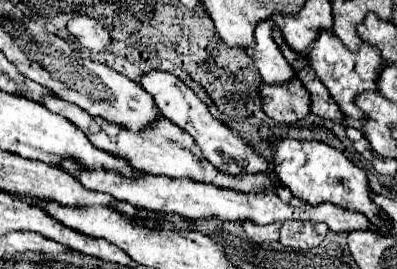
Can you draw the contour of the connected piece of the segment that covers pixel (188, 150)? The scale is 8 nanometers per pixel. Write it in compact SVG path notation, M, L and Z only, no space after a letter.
M45 97L45 101L39 101L39 105L45 105L45 109L49 109L51 113L61 113L61 117L65 117L67 121L73 121L73 125L77 125L97 149L113 153L115 157L123 157L137 171L143 171L149 175L189 177L195 181L211 183L217 187L229 187L229 189L237 189L237 191L247 191L247 193L265 191L265 189L273 187L273 181L265 173L231 175L231 173L219 171L201 155L201 149L195 145L193 137L189 133L185 133L181 127L173 125L165 117L161 117L159 125L153 125L153 129L141 129L141 133L133 133L131 129L121 129L121 125L113 125L111 121L105 121L101 117L89 117L89 113L85 113L83 109L77 109L77 105L71 105L57 97Z

